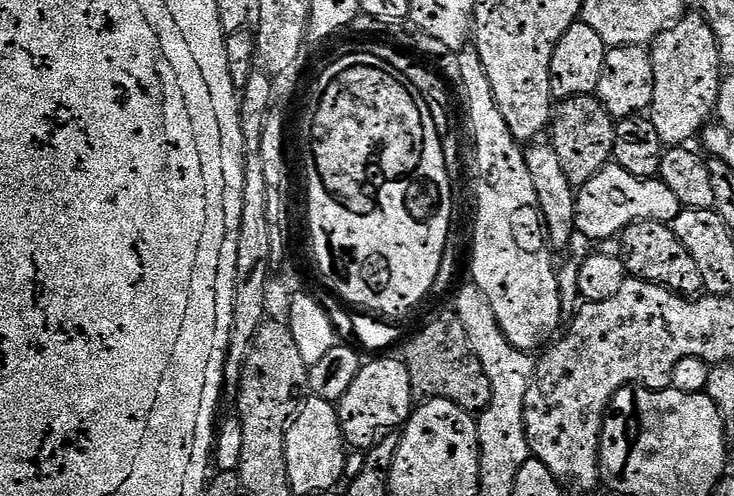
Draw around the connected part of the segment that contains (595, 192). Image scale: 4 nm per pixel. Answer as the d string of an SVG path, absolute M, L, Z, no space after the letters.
M610 162L578 190L575 212L575 229L590 240L606 240L637 221L671 222L684 209L678 196L657 177L639 177Z

